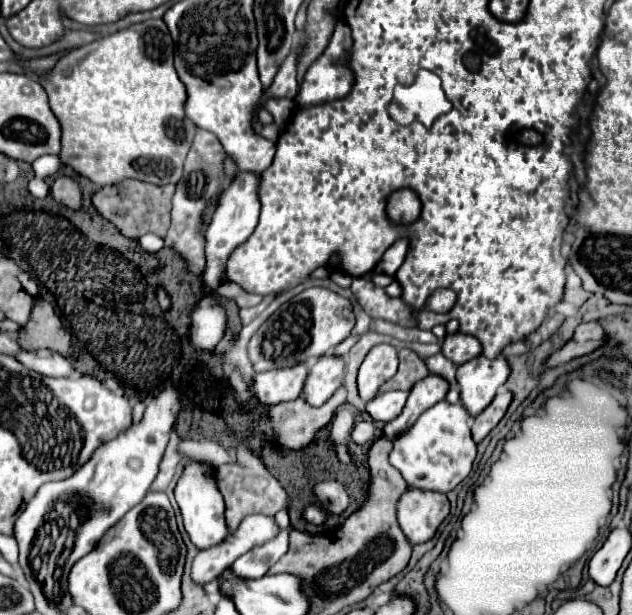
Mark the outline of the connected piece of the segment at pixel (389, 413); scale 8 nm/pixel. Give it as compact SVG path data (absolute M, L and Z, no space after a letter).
M402 390L386 392L382 396L376 396L372 402L368 402L366 410L374 420L390 422L390 420L400 416L400 412L406 404L406 398L408 398L408 392L402 392Z

